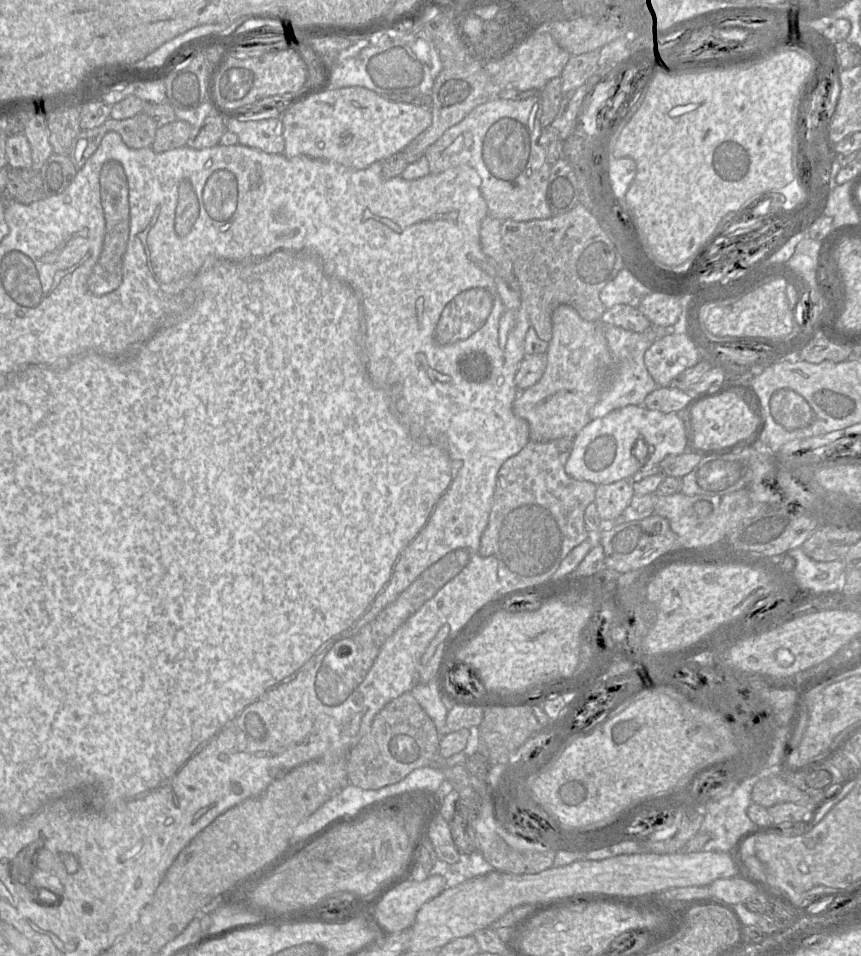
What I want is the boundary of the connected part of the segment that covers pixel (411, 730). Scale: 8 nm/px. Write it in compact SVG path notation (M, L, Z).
M404 693L386 704L372 721L370 730L351 748L347 760L347 776L350 784L368 790L398 783L413 770L422 767L445 768L445 759L440 754L441 736L434 722L410 693Z

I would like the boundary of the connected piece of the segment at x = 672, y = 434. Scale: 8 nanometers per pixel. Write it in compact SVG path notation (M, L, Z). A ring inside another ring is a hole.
M627 405L591 421L573 438L565 472L573 479L595 485L630 479L640 470L651 469L669 455L689 451L690 423L683 412L661 412L644 405Z

